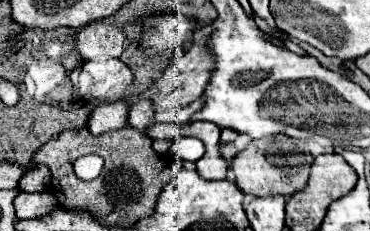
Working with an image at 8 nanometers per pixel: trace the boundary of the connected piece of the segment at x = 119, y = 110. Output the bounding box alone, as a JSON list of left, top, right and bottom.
[88,103,128,135]

